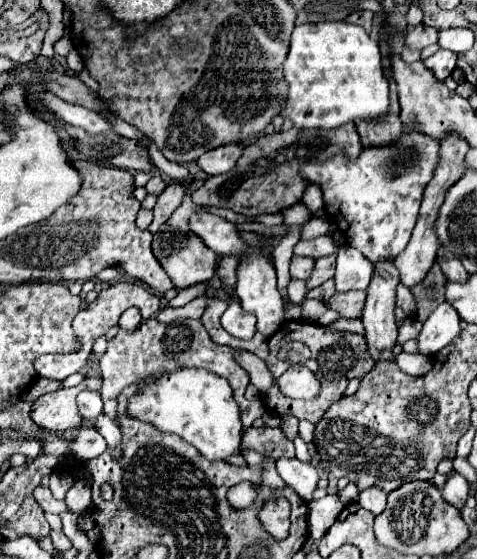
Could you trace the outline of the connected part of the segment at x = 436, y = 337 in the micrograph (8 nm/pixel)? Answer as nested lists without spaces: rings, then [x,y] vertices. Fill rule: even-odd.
[[[446,301],[436,307],[436,311],[426,319],[422,333],[418,335],[418,347],[422,355],[434,355],[446,345],[450,345],[460,335],[460,315]]]

